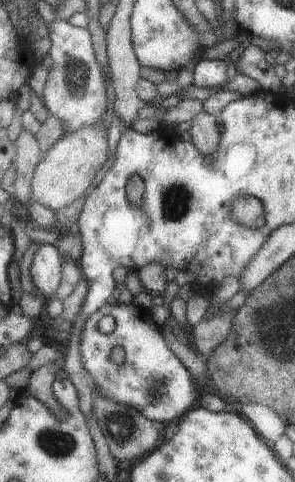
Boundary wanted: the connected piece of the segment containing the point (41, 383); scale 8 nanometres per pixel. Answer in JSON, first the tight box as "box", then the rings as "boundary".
{"box":[24,363,65,420],"boundary":[[[47,363],[33,371],[27,387],[24,388],[27,395],[33,395],[35,399],[41,400],[59,420],[65,418],[65,410],[57,403],[51,389],[52,381],[55,379],[55,372],[58,369],[57,363]]]}

